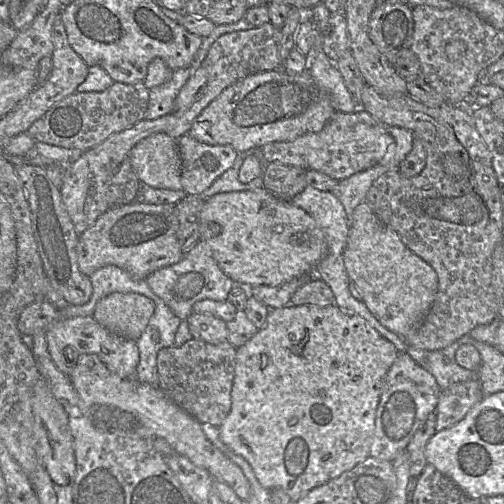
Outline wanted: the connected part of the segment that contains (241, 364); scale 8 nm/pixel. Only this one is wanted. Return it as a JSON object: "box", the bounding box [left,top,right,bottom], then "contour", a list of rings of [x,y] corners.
{"box":[218,304,399,500],"contour":[[[289,304],[270,309],[265,325],[244,345],[236,349],[235,375],[231,391],[231,409],[218,427],[221,441],[251,465],[259,483],[269,489],[283,489],[292,500],[298,500],[311,489],[323,485],[352,469],[370,455],[375,430],[376,410],[383,392],[384,379],[399,355],[396,346],[383,337],[366,319],[345,314],[337,305]]]}

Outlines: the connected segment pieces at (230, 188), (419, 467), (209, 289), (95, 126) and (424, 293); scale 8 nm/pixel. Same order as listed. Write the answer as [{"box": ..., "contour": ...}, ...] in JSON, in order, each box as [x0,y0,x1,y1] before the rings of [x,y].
[{"box":[197,151,264,199],"contour":[[[260,151],[239,153],[233,166],[226,170],[220,177],[218,177],[212,183],[212,185],[208,189],[206,189],[200,195],[197,195],[197,197],[208,199],[218,193],[248,191],[254,189],[261,189],[262,187],[264,187],[264,172],[260,177],[254,179],[253,181],[247,184],[241,183],[238,179],[239,170],[241,168],[243,160],[248,154],[253,153],[257,154],[261,158]]]},{"box":[406,412,436,478],"contour":[[[436,412],[428,415],[424,423],[418,428],[408,446],[406,447],[410,458],[410,475],[418,478],[427,465],[426,445],[429,439],[436,433]]]},{"box":[146,240,236,347],"contour":[[[201,240],[179,262],[154,271],[146,281],[153,293],[160,297],[181,320],[174,339],[175,347],[192,339],[186,319],[193,312],[193,305],[206,299],[226,301],[230,290],[236,285],[222,272],[212,257],[210,248]]]},{"box":[27,82,149,151],"contour":[[[114,82],[103,92],[75,92],[54,104],[27,133],[36,141],[70,150],[87,151],[111,135],[126,130],[145,119],[149,90],[144,82]]]},{"box":[343,202,438,337],"contour":[[[366,202],[360,203],[354,210],[343,259],[349,278],[362,293],[363,302],[382,325],[400,337],[420,328],[436,298],[438,275],[430,264],[404,244],[395,230],[374,214]]]}]

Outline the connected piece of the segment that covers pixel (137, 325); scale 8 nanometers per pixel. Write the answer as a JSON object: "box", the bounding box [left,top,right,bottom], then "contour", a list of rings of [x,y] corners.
{"box":[93,292,154,342],"contour":[[[114,292],[97,302],[93,317],[107,330],[136,342],[154,311],[154,302],[144,295]]]}

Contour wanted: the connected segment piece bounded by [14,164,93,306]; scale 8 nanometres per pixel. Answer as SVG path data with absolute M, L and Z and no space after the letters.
M30 164L14 166L19 176L31 211L32 229L46 277L51 286L72 305L84 305L92 295L93 288L88 276L78 266L76 233L72 220L62 201L60 189L56 188L46 173L46 168Z

